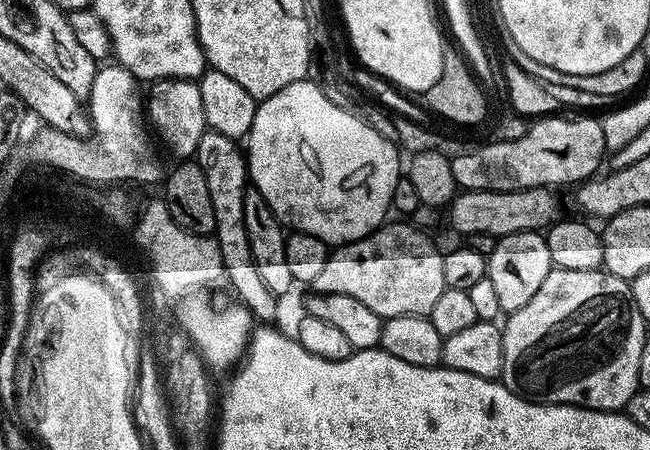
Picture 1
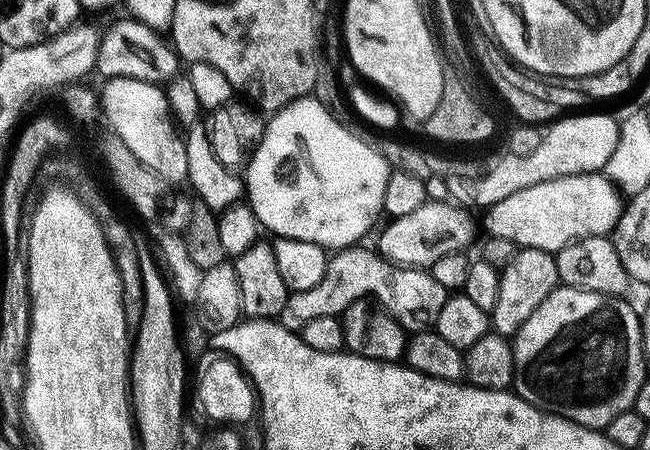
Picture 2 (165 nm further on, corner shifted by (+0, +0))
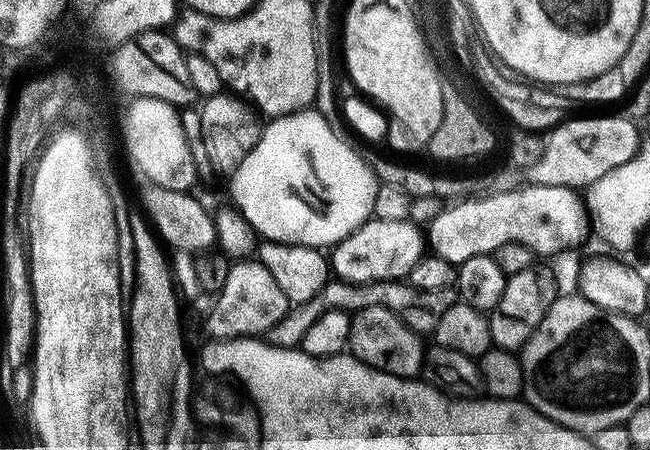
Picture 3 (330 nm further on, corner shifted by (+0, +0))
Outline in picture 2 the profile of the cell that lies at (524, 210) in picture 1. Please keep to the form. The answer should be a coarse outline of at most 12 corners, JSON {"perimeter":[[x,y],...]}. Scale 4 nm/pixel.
{"perimeter":[[429,199],[387,221],[378,250],[427,269],[476,236],[469,209]]}

